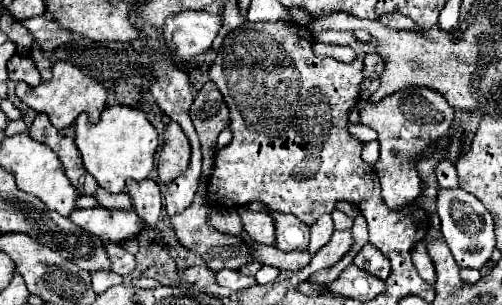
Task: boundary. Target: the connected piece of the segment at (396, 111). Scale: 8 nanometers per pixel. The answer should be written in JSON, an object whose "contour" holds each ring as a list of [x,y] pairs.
{"contour":[[[402,88],[402,92],[394,92],[394,96],[386,96],[382,102],[366,104],[360,108],[362,124],[374,128],[378,132],[380,142],[380,158],[374,164],[374,170],[382,184],[382,198],[388,208],[398,210],[414,202],[420,188],[420,178],[414,170],[414,160],[418,154],[426,150],[426,146],[434,140],[440,140],[454,122],[454,108],[446,104],[444,96],[438,96],[432,88]]]}

